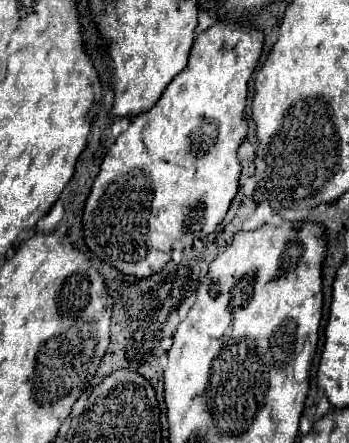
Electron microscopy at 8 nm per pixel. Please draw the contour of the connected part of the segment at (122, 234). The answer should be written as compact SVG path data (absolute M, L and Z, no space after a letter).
M225 21L215 23L205 33L197 35L187 67L167 85L155 107L147 113L135 115L127 131L117 137L101 163L101 171L83 211L85 245L103 263L125 275L149 279L165 269L171 261L171 251L191 247L193 239L207 237L223 221L229 203L237 193L237 179L241 173L237 149L247 133L247 83L261 49L261 31Z

